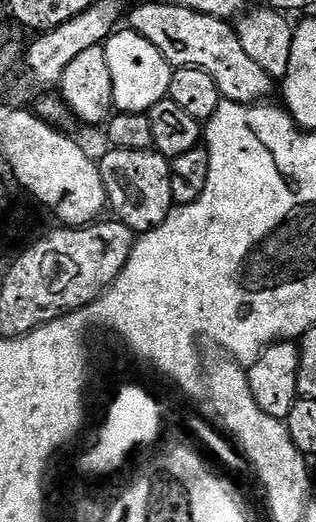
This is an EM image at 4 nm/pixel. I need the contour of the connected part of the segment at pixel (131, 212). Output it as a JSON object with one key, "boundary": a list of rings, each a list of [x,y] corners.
{"boundary":[[[154,148],[142,152],[109,149],[107,153],[98,165],[108,193],[108,206],[116,213],[113,214],[115,221],[126,224],[137,235],[158,228],[174,208],[170,192],[171,161]]]}

